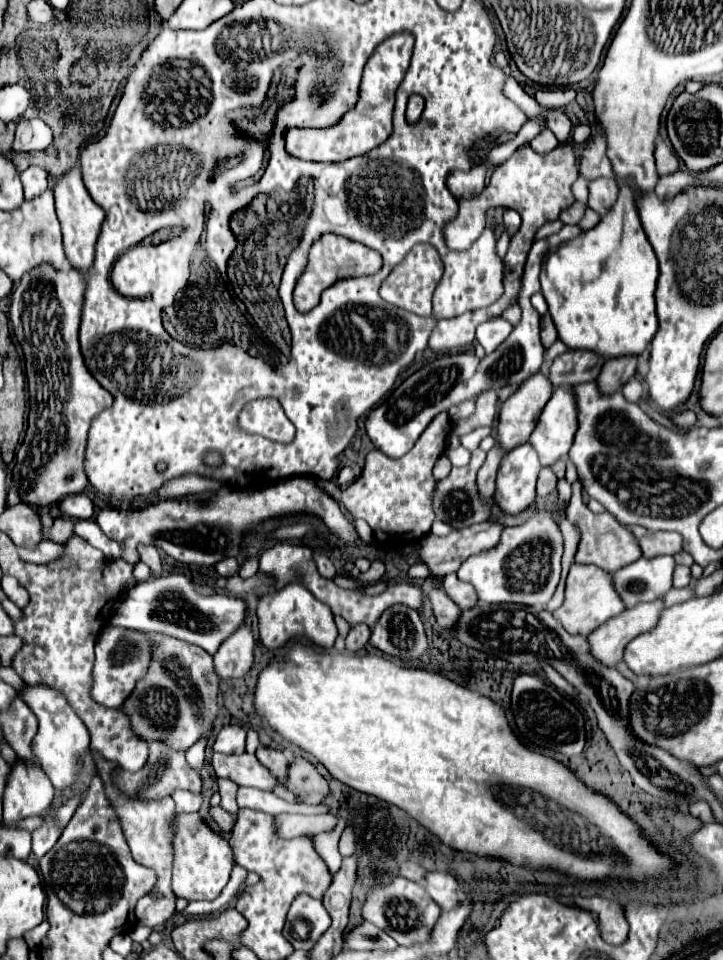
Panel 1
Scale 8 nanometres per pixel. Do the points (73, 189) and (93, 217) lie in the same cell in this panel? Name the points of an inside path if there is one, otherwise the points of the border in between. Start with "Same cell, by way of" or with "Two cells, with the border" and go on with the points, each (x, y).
Same cell, by way of (88, 216)

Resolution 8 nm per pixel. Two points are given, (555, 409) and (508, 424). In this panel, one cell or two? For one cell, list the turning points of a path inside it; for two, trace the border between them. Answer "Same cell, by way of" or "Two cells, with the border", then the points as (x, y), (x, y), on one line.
Two cells, with the border (529, 442), (529, 437), (531, 436), (531, 433), (533, 433), (535, 427), (537, 426), (540, 414), (543, 412), (546, 402), (551, 398), (553, 387)

